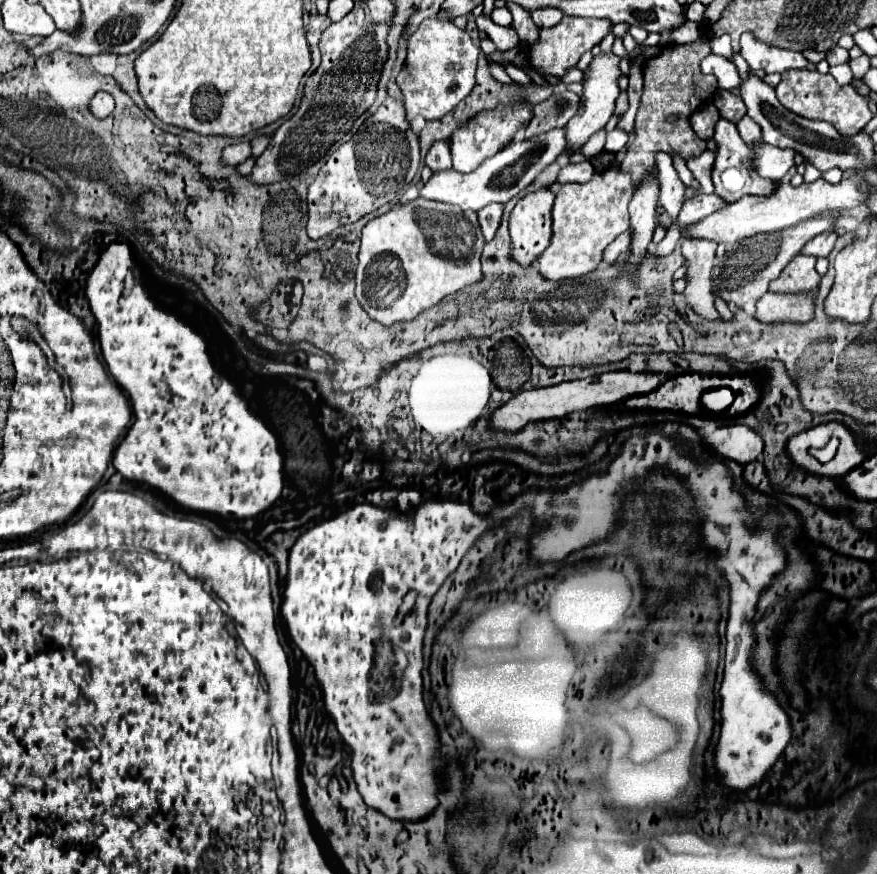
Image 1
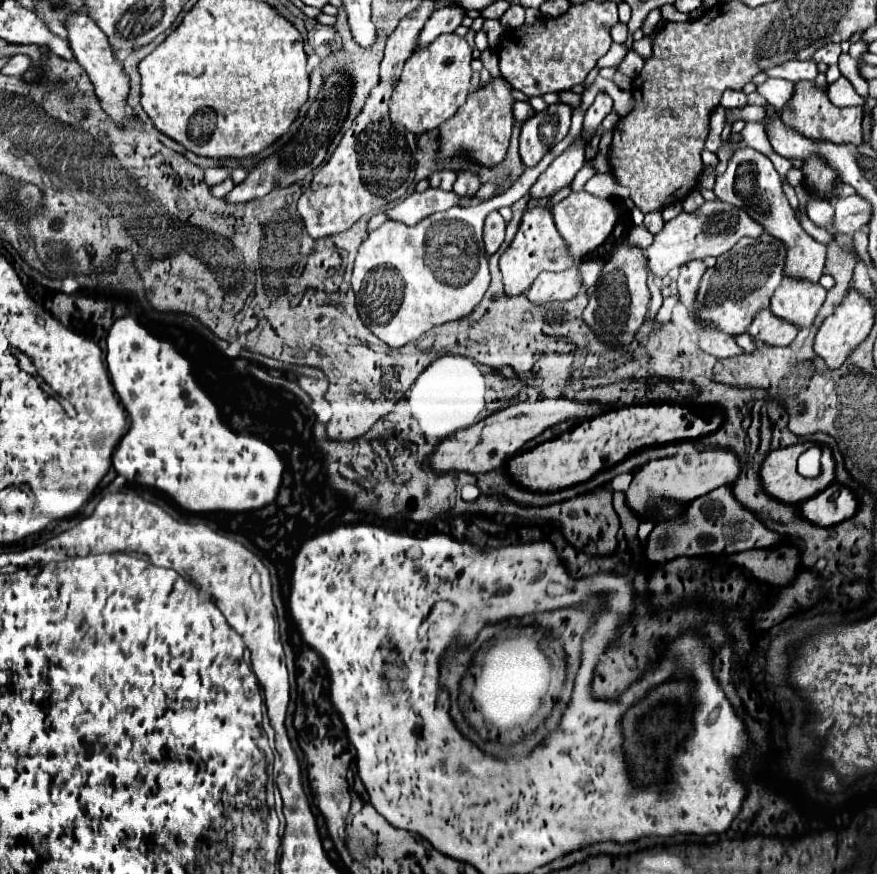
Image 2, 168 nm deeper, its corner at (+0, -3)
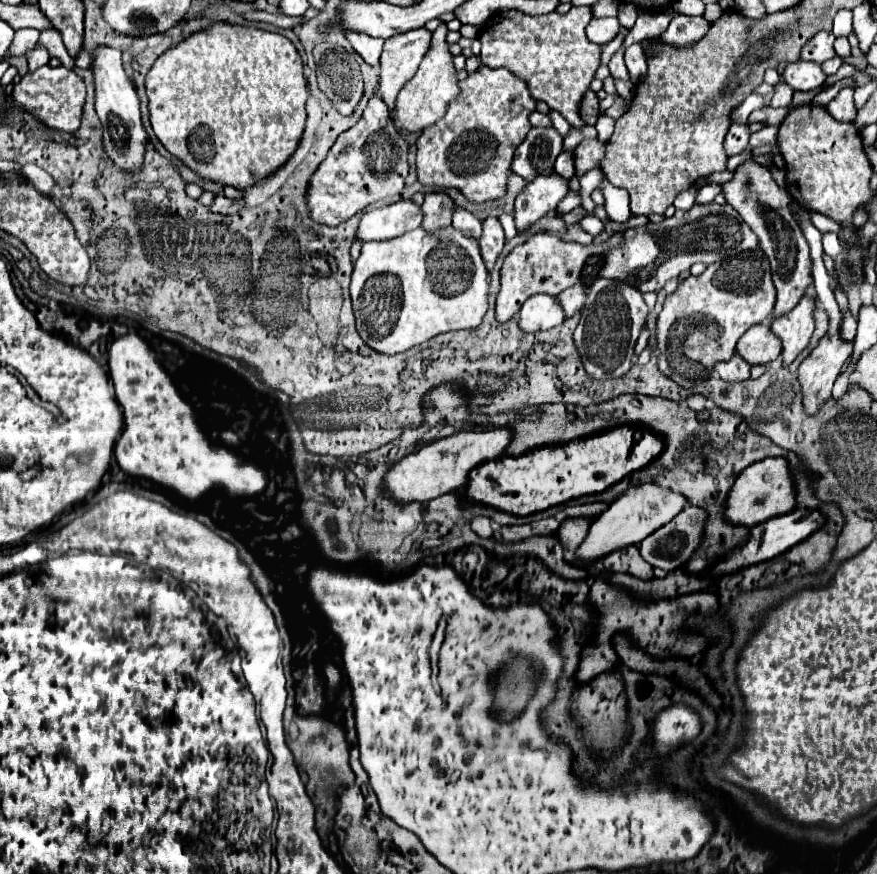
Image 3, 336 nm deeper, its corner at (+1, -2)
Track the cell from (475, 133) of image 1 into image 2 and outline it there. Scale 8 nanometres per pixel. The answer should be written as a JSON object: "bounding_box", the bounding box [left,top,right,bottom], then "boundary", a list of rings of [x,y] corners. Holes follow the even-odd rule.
{"bounding_box":[453,171,481,207],"boundary":[[[461,171],[461,173],[457,175],[455,187],[453,187],[453,191],[459,195],[459,201],[461,201],[461,203],[457,203],[457,205],[459,205],[459,207],[467,207],[467,205],[469,205],[469,199],[473,199],[473,195],[477,193],[479,187],[481,187],[481,185],[479,185],[477,175],[471,175],[471,173],[467,173],[467,171]]]}

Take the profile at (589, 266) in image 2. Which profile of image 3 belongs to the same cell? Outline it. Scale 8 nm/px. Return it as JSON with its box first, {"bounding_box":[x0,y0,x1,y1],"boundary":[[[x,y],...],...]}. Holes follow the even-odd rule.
{"bounding_box":[558,282,586,316],"boundary":[[[578,282],[576,286],[570,286],[562,294],[558,294],[558,300],[560,300],[566,316],[578,312],[584,306],[584,298],[586,298],[586,286],[582,282]]]}

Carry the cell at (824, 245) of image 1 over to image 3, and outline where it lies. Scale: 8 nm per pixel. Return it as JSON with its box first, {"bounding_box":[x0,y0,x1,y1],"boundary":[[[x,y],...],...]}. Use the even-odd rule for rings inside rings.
{"bounding_box":[720,158,812,316],"boundary":[[[748,158],[742,162],[736,170],[730,182],[720,184],[722,194],[726,202],[742,216],[742,220],[752,228],[752,232],[760,240],[760,248],[770,260],[772,266],[772,280],[776,286],[776,306],[774,316],[782,316],[790,312],[800,298],[806,294],[808,286],[812,284],[812,258],[810,258],[810,246],[792,218],[792,212],[788,208],[790,194],[786,188],[780,188],[766,166],[758,164],[754,158]]]}

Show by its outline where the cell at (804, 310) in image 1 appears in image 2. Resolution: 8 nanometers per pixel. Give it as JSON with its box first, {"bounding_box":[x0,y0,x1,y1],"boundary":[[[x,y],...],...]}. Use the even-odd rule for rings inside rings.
{"bounding_box":[749,309,797,347],"boundary":[[[765,309],[757,313],[757,319],[753,319],[749,335],[765,345],[787,347],[797,337],[797,329],[789,327],[789,323],[781,323],[781,319],[777,319],[769,309]]]}

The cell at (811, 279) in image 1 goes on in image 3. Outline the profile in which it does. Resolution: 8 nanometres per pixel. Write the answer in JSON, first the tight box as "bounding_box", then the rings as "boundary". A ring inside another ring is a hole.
{"bounding_box":[772,294,818,366],"boundary":[[[806,294],[786,318],[774,318],[772,330],[782,340],[784,366],[792,364],[792,360],[808,346],[810,336],[814,332],[814,312],[818,308],[818,298]]]}

